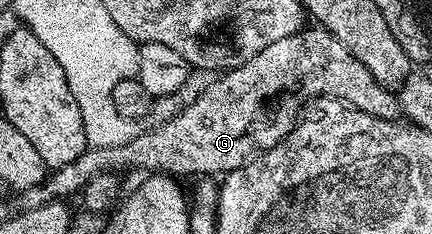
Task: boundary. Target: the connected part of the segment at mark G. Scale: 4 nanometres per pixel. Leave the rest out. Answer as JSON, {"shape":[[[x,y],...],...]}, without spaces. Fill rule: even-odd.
{"shape":[[[309,25],[296,31],[291,37],[282,37],[263,49],[263,53],[255,53],[251,61],[239,65],[235,69],[218,74],[217,79],[194,103],[189,103],[174,119],[153,127],[150,131],[142,130],[127,145],[115,145],[111,149],[89,147],[75,161],[56,168],[46,178],[40,187],[32,187],[16,196],[18,212],[30,211],[33,207],[42,207],[45,203],[68,200],[68,195],[76,196],[84,191],[91,177],[106,173],[122,173],[121,171],[145,171],[141,173],[160,173],[170,177],[193,175],[192,177],[221,177],[230,171],[239,169],[255,155],[271,149],[287,133],[291,133],[299,122],[302,114],[301,106],[308,99],[320,100],[322,97],[332,97],[341,100],[347,107],[356,111],[366,111],[380,119],[396,120],[401,115],[401,105],[398,96],[388,87],[384,87],[335,37],[330,31],[320,25]]]}

